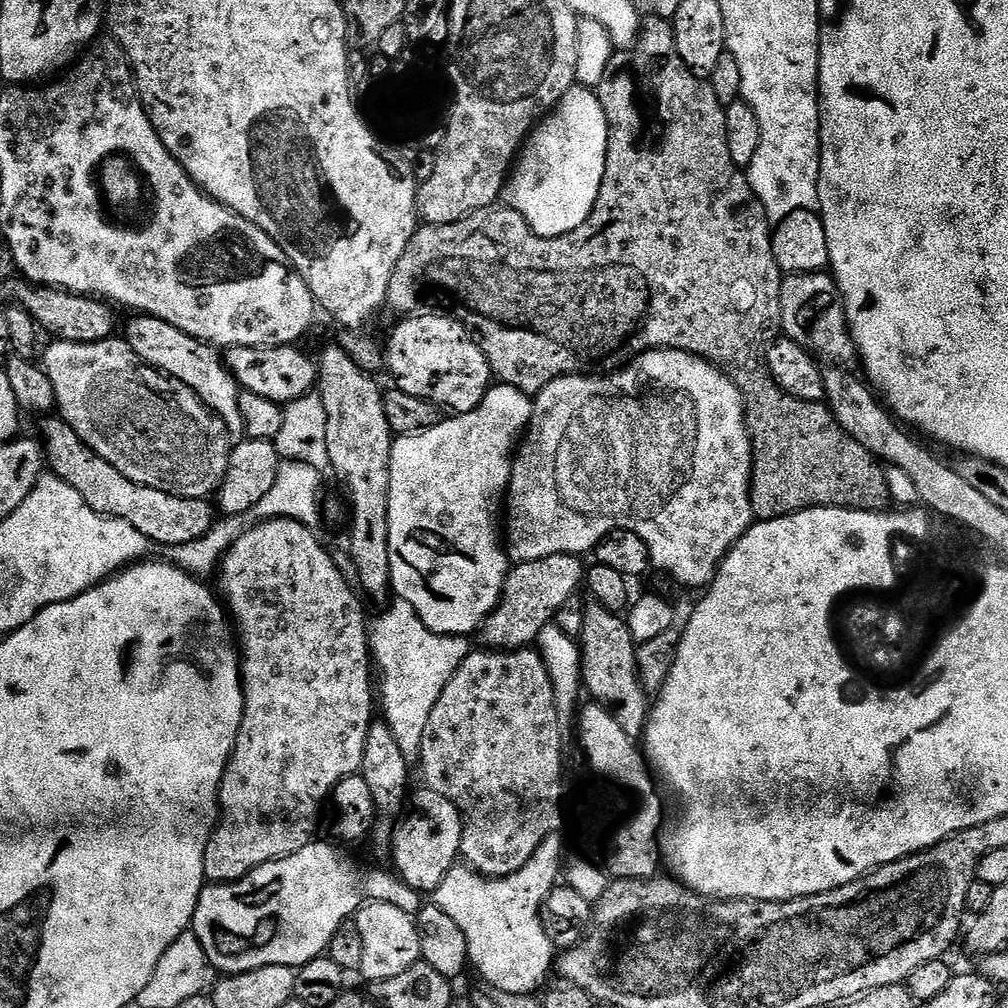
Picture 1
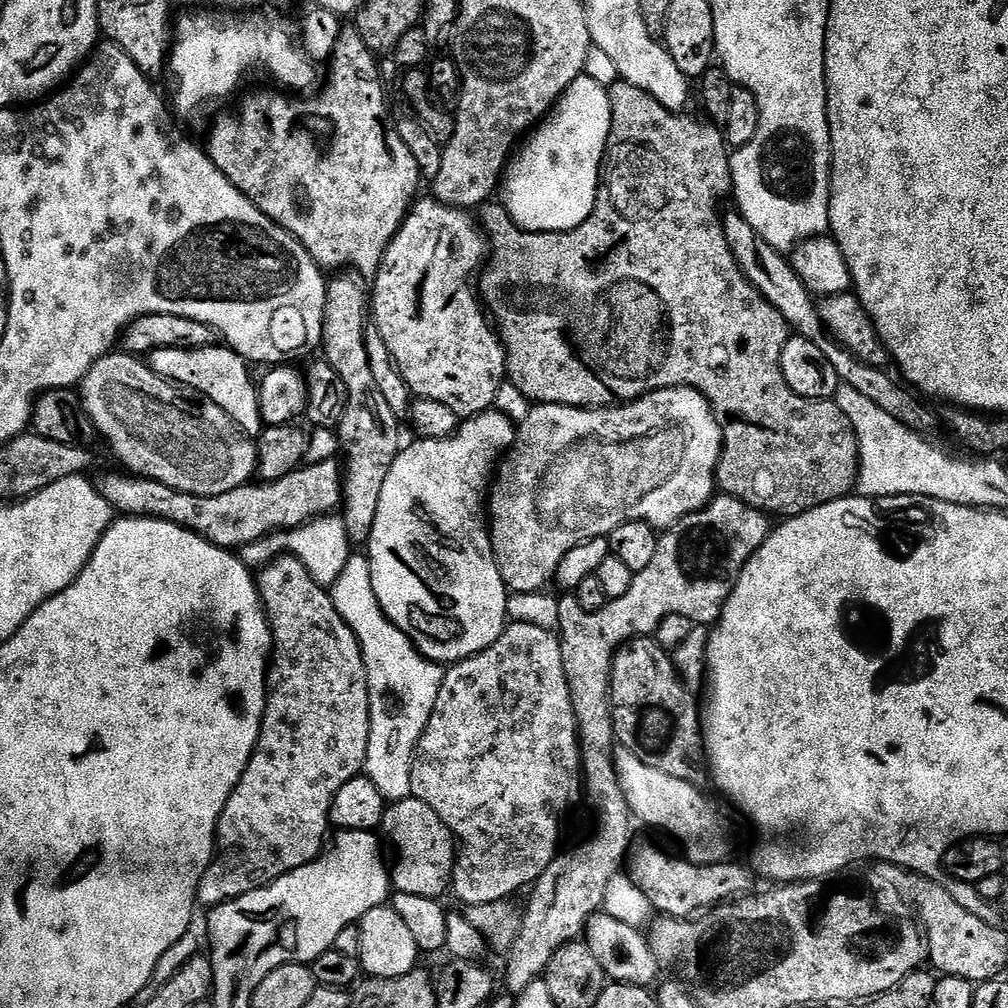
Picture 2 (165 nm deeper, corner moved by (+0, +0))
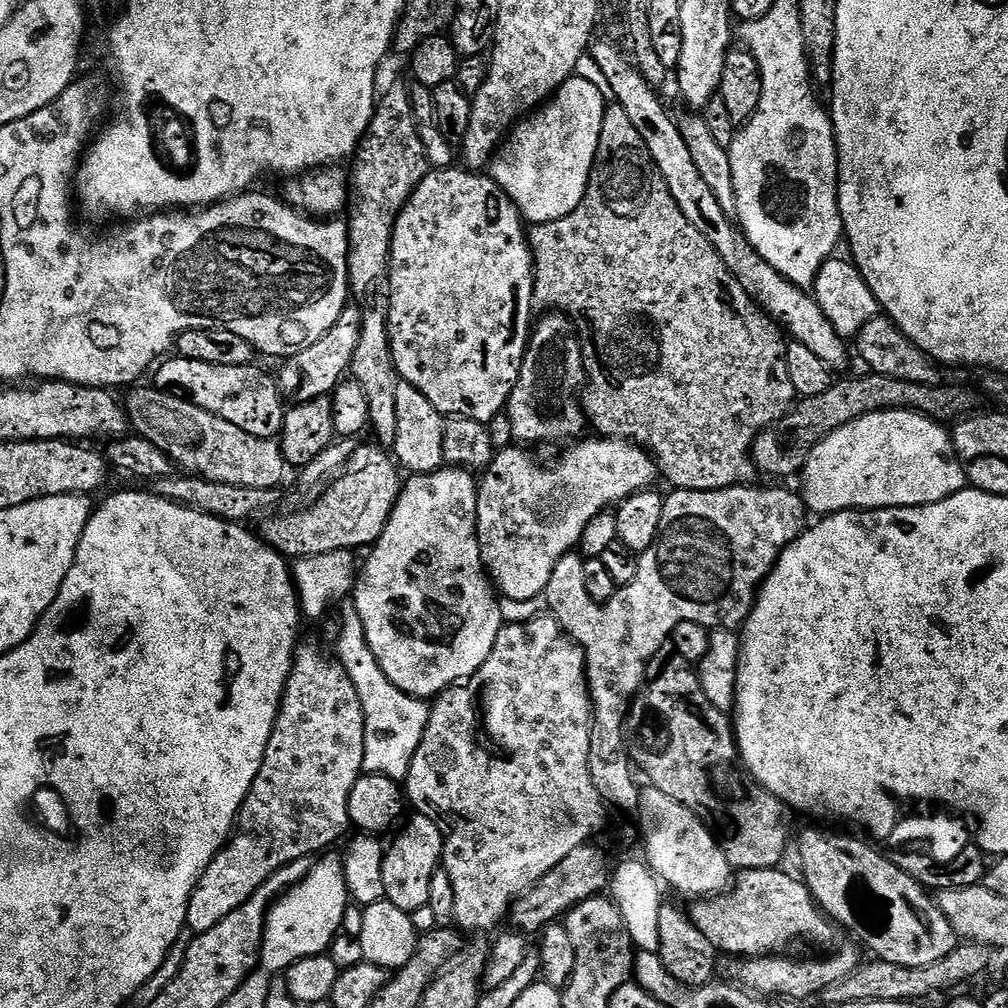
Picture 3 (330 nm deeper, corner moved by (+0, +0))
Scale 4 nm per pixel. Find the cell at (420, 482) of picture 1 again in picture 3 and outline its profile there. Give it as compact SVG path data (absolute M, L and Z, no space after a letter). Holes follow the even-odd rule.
M445 466L439 472L425 472L411 477L412 480L400 489L400 497L392 517L388 520L386 530L376 541L374 547L367 553L368 561L363 561L362 571L358 576L358 583L354 589L354 603L358 614L362 618L362 626L366 630L366 642L370 650L374 650L374 658L386 678L411 696L421 698L435 698L454 684L468 680L483 666L490 650L494 650L494 642L498 638L504 619L500 613L501 597L494 587L482 562L480 553L480 539L476 533L476 515L478 514L478 480L471 471L462 468Z

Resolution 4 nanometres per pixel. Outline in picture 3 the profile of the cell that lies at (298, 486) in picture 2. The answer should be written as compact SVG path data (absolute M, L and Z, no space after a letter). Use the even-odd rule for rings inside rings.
M380 452L376 460L368 460L361 468L353 467L345 471L310 506L292 510L296 512L289 516L269 515L263 521L264 543L292 562L307 556L330 554L334 550L367 549L375 545L386 530L402 487L401 469L389 453L388 456Z

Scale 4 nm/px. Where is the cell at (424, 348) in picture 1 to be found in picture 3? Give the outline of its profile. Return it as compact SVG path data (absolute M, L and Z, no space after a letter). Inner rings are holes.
M463 166L437 168L429 171L422 182L414 190L414 194L406 202L406 206L396 219L392 235L392 273L388 279L392 301L388 307L388 337L392 343L392 364L401 380L410 382L445 418L470 418L486 425L493 423L496 415L505 411L514 386L520 377L524 355L528 349L529 339L534 331L534 301L536 299L536 261L532 248L528 245L528 232L525 221L516 204L494 182L491 175L480 170L469 170Z

